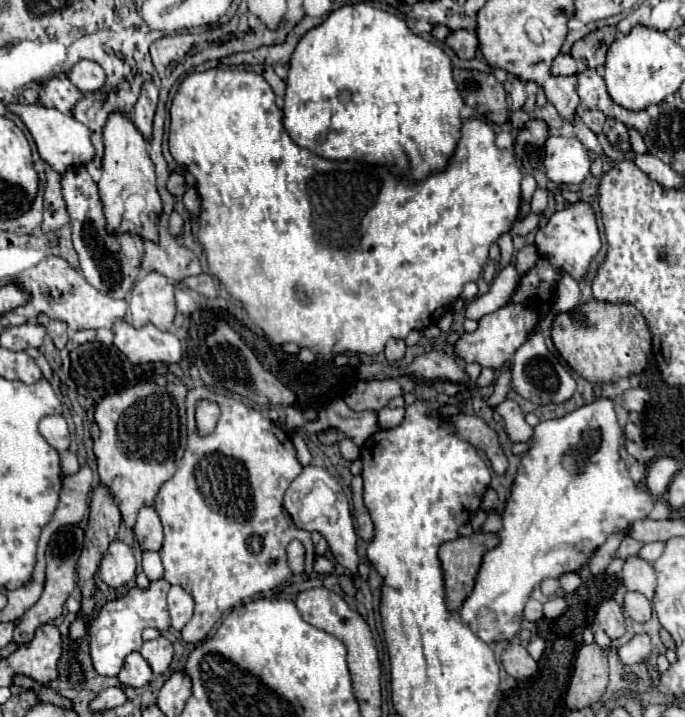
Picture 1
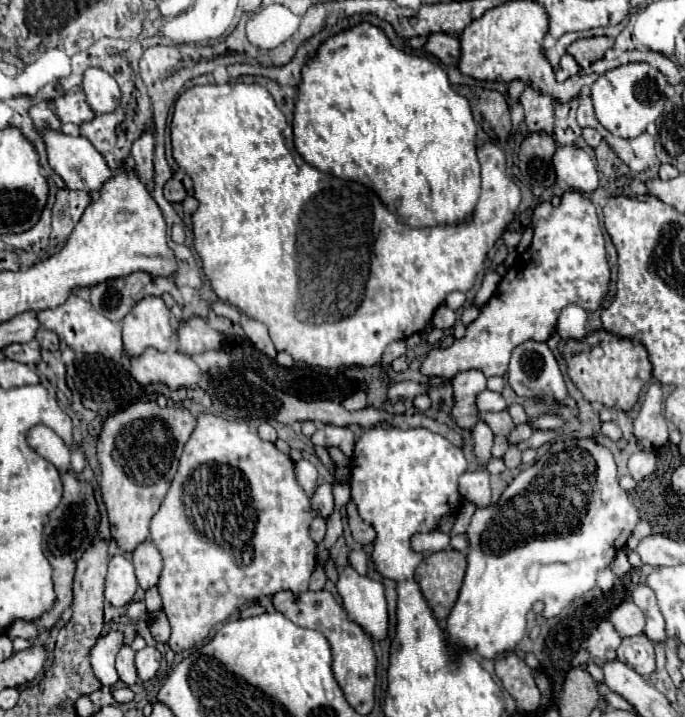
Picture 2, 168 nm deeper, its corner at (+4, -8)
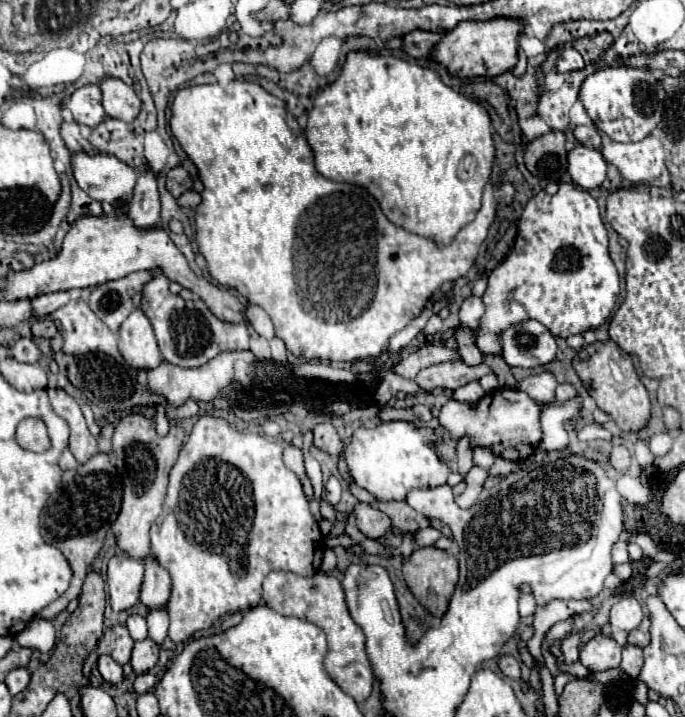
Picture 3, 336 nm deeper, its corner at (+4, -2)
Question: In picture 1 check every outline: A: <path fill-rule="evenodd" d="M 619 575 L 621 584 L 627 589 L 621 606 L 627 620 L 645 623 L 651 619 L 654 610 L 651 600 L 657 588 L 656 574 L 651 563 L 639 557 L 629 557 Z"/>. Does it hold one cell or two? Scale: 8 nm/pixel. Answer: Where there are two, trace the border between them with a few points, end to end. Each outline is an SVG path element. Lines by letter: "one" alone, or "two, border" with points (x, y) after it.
A: two, border (627, 592), (640, 592), (650, 601)

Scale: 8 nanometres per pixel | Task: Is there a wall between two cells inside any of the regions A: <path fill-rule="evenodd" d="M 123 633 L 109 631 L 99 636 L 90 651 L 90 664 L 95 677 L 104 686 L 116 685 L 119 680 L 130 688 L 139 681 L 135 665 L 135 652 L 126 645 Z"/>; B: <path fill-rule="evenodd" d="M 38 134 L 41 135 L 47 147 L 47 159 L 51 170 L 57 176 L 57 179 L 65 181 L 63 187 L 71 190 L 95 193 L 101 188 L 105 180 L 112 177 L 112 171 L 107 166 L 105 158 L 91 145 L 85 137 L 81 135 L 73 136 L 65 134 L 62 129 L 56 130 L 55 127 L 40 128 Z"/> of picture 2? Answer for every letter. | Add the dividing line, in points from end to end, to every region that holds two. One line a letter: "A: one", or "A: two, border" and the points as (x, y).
A: two, border (125, 645), (118, 651), (115, 658), (115, 670), (119, 679)
B: one

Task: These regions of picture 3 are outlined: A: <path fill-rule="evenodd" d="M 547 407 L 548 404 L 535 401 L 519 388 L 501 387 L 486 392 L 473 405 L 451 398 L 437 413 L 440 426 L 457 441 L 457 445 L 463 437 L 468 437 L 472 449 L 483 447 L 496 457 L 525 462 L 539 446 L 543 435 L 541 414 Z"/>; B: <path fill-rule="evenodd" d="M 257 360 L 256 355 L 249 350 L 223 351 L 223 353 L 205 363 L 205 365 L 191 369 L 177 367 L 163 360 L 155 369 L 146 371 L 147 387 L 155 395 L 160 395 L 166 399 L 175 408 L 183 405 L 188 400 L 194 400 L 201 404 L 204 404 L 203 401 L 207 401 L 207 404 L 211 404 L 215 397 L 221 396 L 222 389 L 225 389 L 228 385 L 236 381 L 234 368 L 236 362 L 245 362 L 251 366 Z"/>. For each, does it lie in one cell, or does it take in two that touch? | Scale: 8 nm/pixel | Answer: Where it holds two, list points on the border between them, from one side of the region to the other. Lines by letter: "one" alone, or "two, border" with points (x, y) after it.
A: one
B: one

